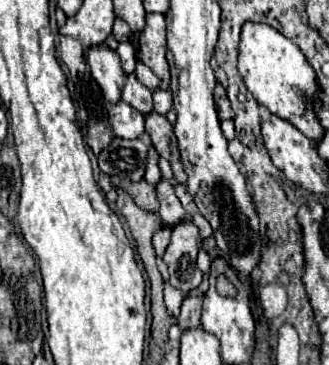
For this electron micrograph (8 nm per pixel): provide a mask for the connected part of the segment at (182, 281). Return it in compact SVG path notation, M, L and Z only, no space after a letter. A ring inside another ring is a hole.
M189 219L175 225L163 261L169 267L169 283L183 295L187 295L189 289L195 289L203 277L197 267L197 249L199 229L193 225L193 221Z

